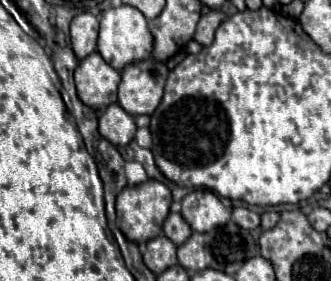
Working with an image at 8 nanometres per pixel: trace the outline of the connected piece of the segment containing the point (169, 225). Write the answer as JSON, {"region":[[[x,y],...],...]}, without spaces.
{"region":[[[170,212],[168,218],[164,220],[162,234],[168,236],[176,246],[180,246],[180,244],[184,244],[190,238],[192,228],[188,226],[188,222],[182,218],[180,212]]]}

